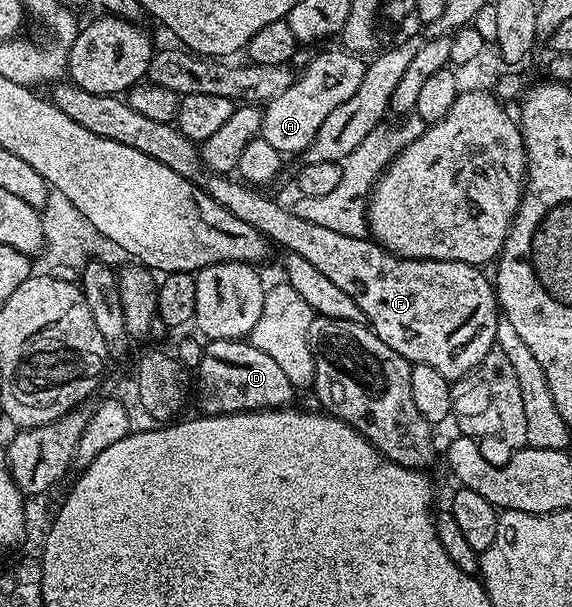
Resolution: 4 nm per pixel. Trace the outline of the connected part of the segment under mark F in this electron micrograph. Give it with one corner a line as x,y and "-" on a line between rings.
61,80
53,86
52,100
68,119
80,123
80,127
88,127
92,135
100,135
104,139
112,139
116,143
124,143
128,147
136,147
136,151
144,151
144,155
152,155
164,167
172,167
180,175
190,178
194,184
200,186
205,193
220,207
224,207
236,219
244,219
252,227
256,227
258,233
263,233
275,246
283,245
283,250
300,255
317,267
327,279
332,279
336,287
342,288
346,294
360,307
365,324
377,337
384,339
396,355
416,365
436,367
440,375
444,375
451,383
458,380
465,373
472,370
488,355
488,351
495,348
498,340
498,322
500,310
495,286
489,276
485,277
483,270
476,265
460,263
459,261
417,261
407,257
398,257
395,253
388,253
377,241
369,236
364,238
352,238
349,235
340,235
339,232
330,231
326,227
320,227
317,223
302,219
296,215
293,208
281,205
270,197
265,197
265,192
251,187
241,180
224,173
211,173
206,168
201,156
200,149
193,141
189,141
178,129
177,124
165,121
156,123
156,119
148,119
148,115
140,115
140,111
132,111
129,100
118,95
92,95
84,91
80,86

